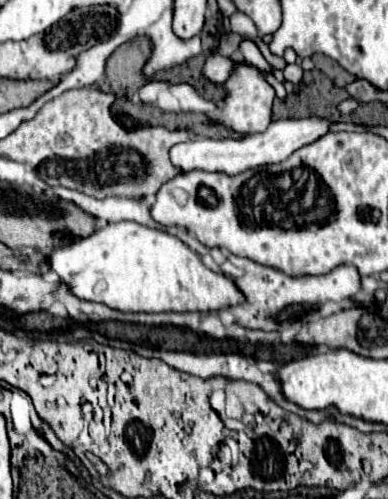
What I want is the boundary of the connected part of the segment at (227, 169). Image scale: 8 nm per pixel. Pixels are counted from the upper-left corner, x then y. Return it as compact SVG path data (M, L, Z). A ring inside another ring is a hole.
M279 119L273 121L267 131L245 135L241 139L195 139L195 141L183 141L179 145L171 147L171 163L179 167L183 173L189 171L219 171L227 175L237 175L247 169L269 165L269 163L281 163L285 161L293 151L297 151L303 145L313 143L321 135L329 131L329 121L325 119Z

